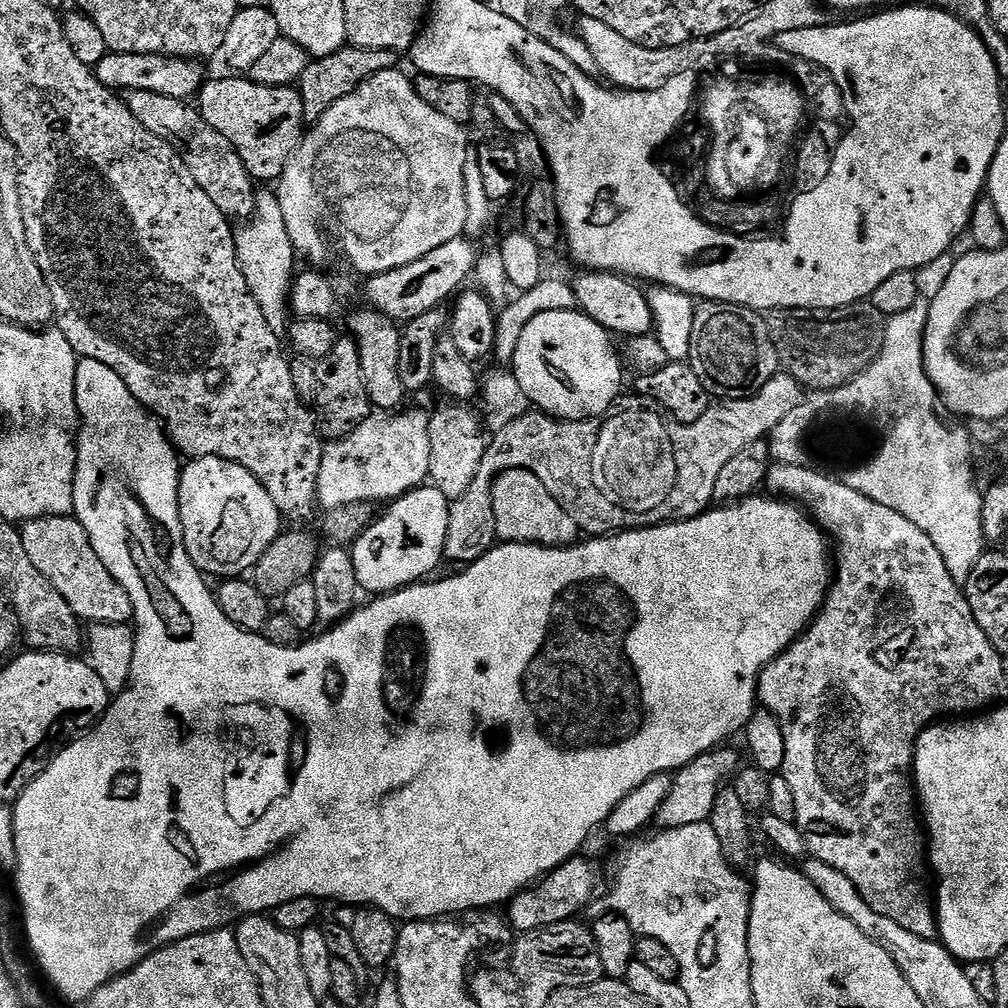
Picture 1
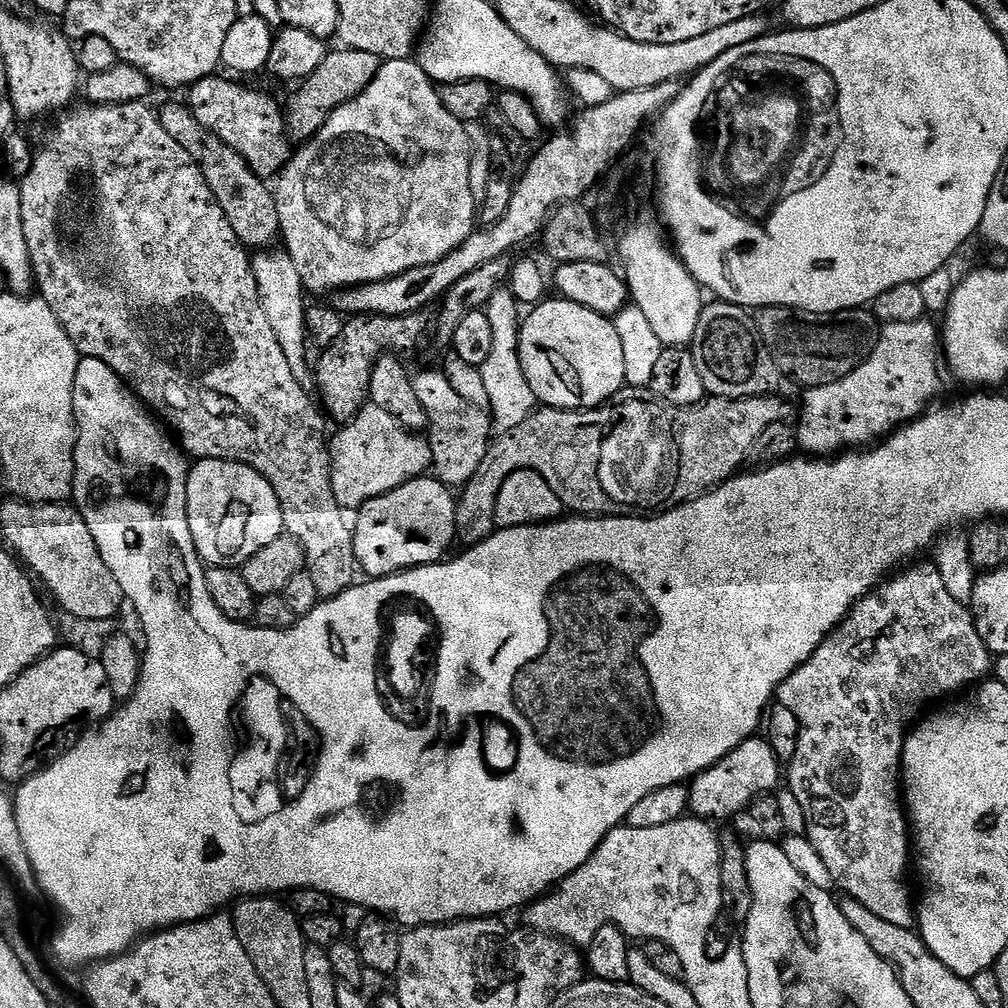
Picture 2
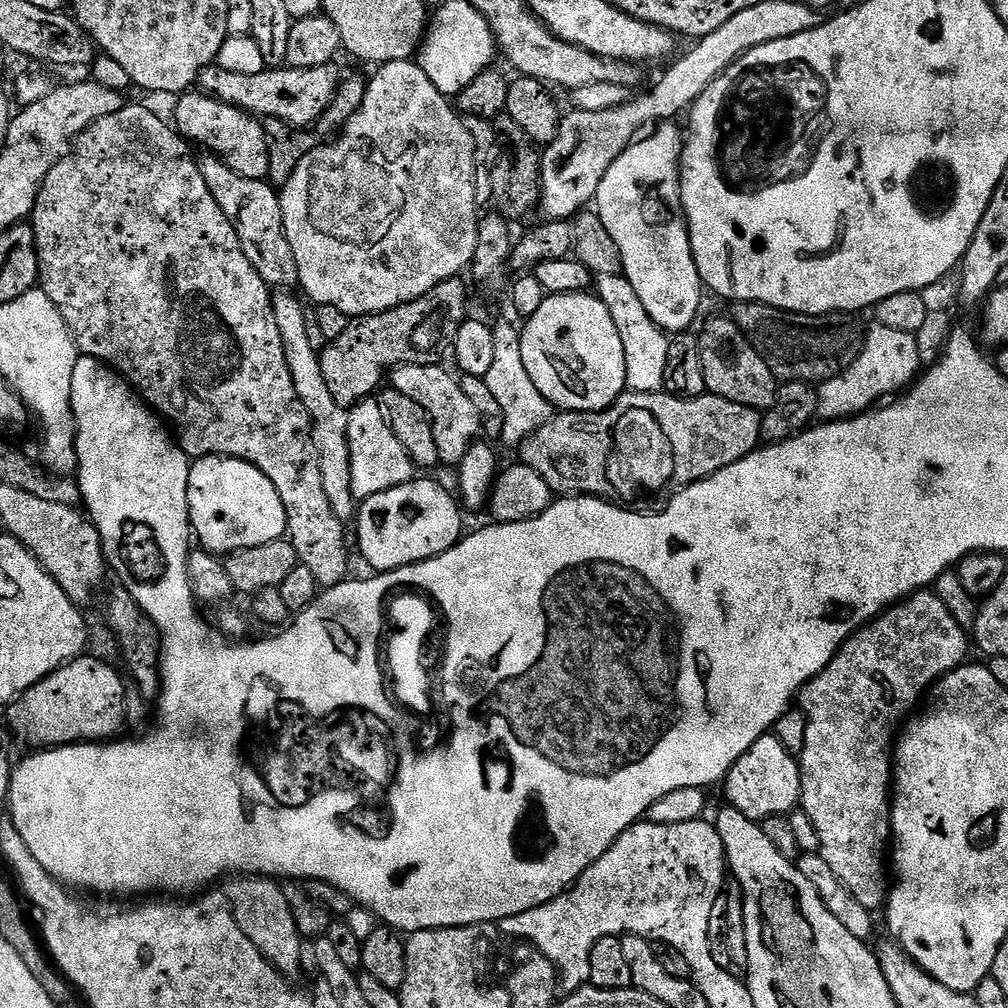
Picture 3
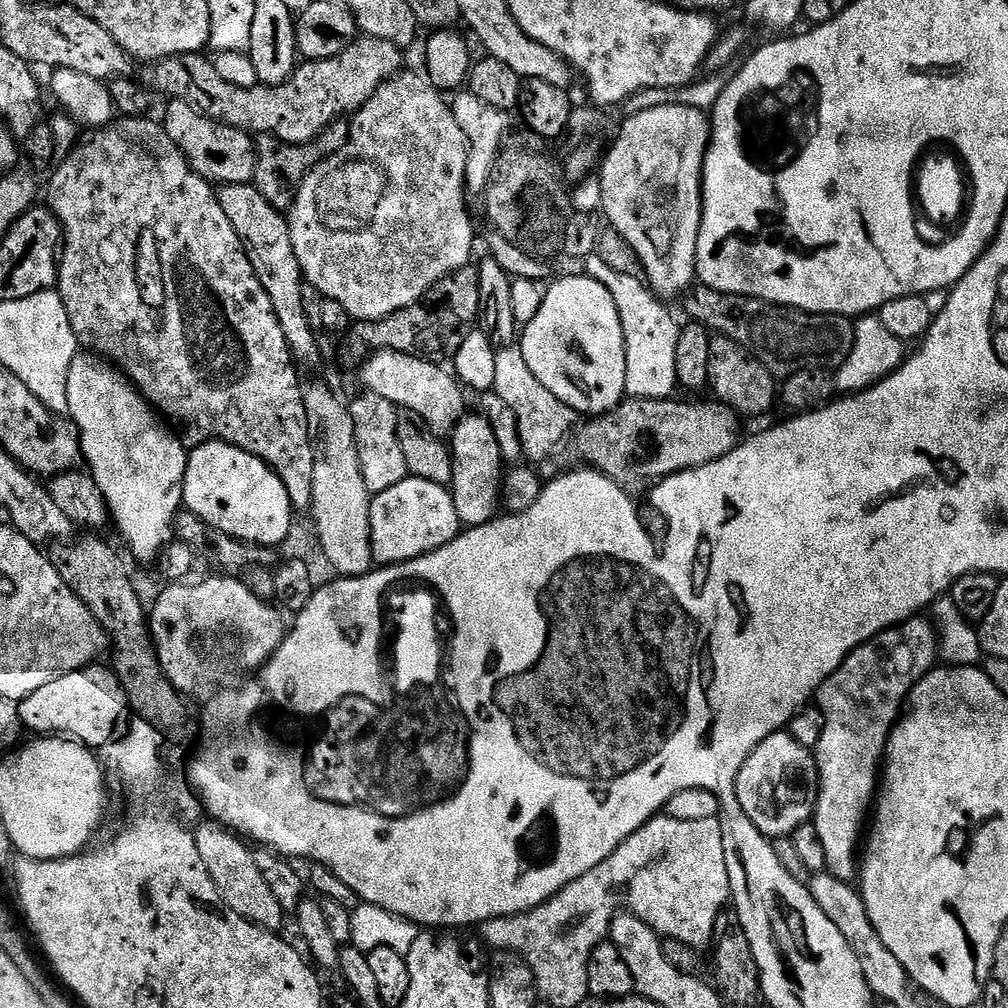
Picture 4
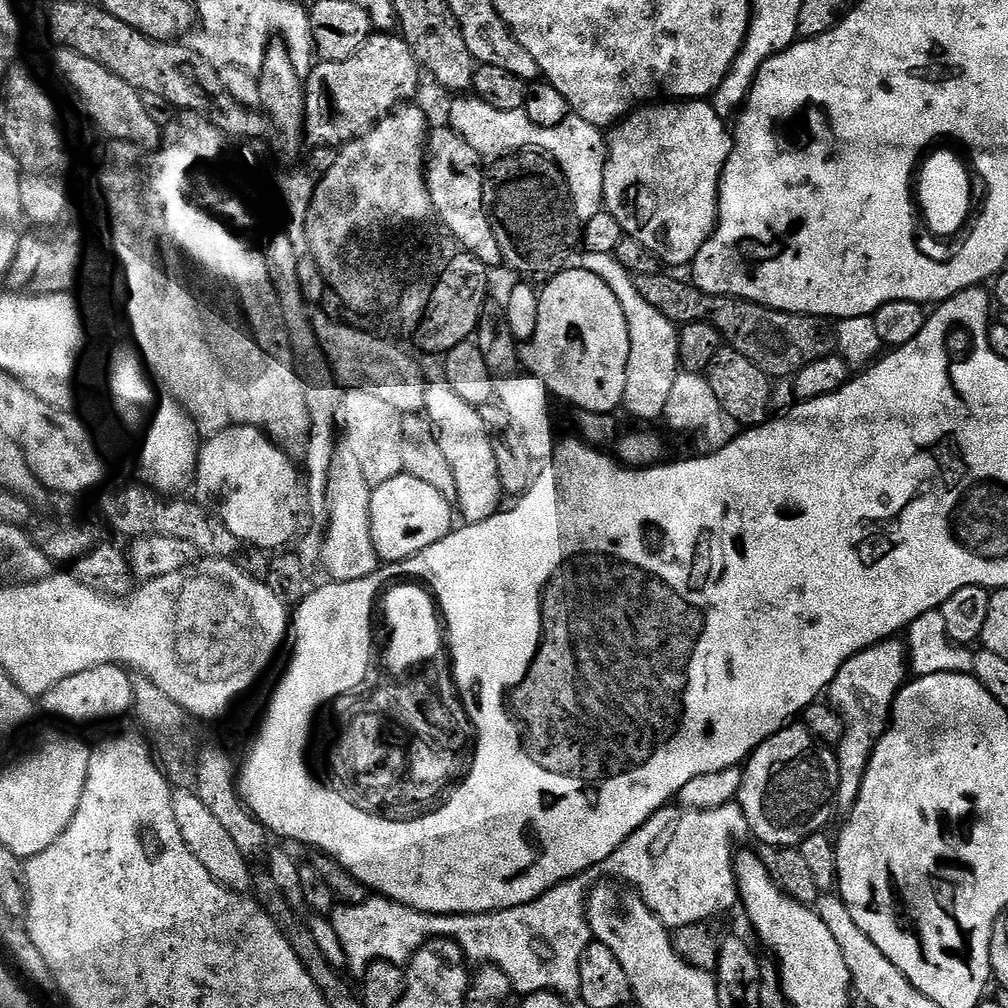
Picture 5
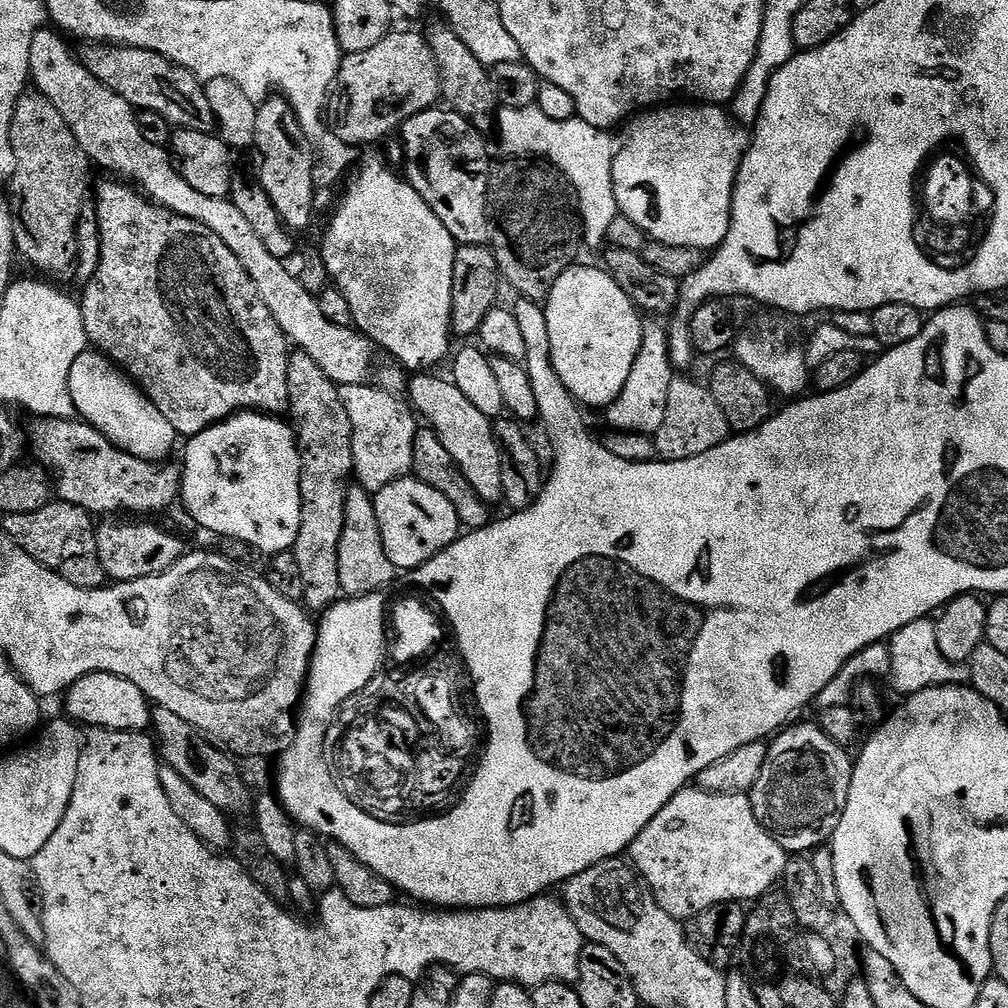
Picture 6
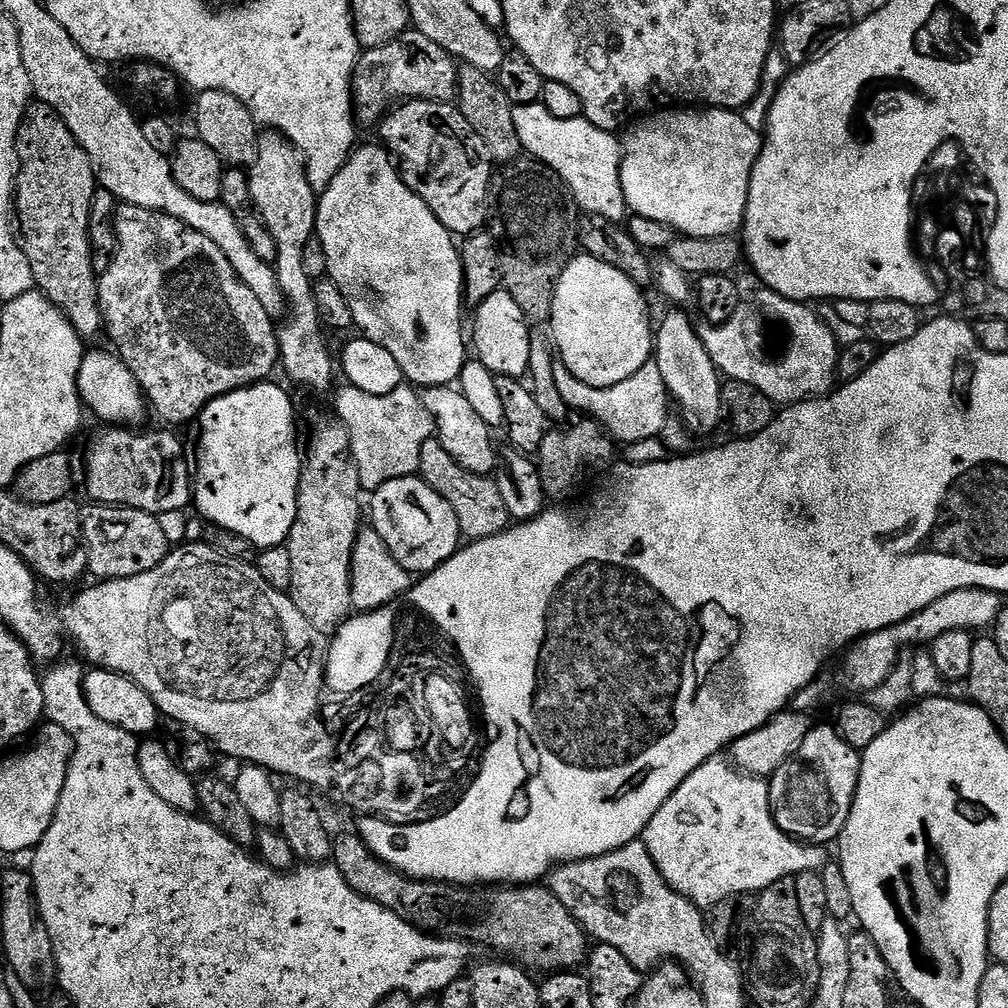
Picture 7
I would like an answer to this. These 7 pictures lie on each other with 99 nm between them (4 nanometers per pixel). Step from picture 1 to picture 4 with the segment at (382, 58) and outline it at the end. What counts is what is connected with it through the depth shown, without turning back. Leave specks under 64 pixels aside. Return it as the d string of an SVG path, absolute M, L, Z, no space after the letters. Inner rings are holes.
M341 118L335 120L326 130L322 130L322 134L318 134L318 138L305 144L287 144L276 136L257 135L254 140L256 146L254 183L262 194L262 198L266 198L266 202L270 202L270 206L274 206L274 210L287 213L296 200L302 182L314 170L314 166L318 166L322 161L329 160L334 154L338 154L338 150L342 150L342 146L346 146L349 131L349 121Z

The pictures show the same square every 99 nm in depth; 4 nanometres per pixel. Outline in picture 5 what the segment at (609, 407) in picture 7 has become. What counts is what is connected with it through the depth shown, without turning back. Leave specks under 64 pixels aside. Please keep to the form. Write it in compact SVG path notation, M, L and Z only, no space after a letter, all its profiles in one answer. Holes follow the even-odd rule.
M577 250L570 254L568 267L574 270L586 270L590 274L602 278L602 282L606 282L606 286L610 286L610 290L614 290L614 298L618 298L618 302L622 306L622 314L626 314L628 319L628 333L630 334L628 381L626 382L626 394L622 405L623 411L628 411L636 420L657 419L659 421L664 415L667 398L670 397L670 390L673 389L675 378L682 372L680 366L680 334L677 325L672 324L670 318L666 318L666 314L659 312L640 293L640 287L637 286L632 273L624 269L622 262L618 262L618 258L614 254L598 254L587 250Z

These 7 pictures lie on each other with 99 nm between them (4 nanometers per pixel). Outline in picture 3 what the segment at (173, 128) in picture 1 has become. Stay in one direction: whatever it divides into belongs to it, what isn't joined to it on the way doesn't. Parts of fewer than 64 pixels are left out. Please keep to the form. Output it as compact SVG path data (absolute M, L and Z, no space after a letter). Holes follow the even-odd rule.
M204 154L201 157L198 163L201 174L206 178L206 186L210 194L214 194L214 202L222 206L222 214L230 218L238 234L238 242L242 242L242 254L250 258L250 266L258 270L269 289L295 289L300 282L298 262L294 262L294 250L290 250L290 242L286 238L279 191L268 180L242 178L242 174L230 170L230 166L226 166L226 162L216 156Z

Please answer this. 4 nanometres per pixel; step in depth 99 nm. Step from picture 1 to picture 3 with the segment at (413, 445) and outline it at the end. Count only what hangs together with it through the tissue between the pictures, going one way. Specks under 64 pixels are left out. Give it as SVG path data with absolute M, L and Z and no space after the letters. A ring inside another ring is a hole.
M376 398L361 400L351 405L348 413L348 441L350 442L350 486L354 498L362 502L374 494L394 490L417 479L418 469L406 452L406 446L398 442L398 434L386 422Z

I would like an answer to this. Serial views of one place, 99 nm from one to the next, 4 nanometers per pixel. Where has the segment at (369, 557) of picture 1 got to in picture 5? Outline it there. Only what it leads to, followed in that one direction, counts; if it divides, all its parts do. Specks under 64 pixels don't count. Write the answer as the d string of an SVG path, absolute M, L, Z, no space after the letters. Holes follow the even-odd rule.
M407 474L390 478L390 482L384 482L372 490L370 534L374 538L374 550L381 561L388 564L409 560L411 556L417 556L442 542L442 538L453 531L452 514L454 518L453 505L428 483Z

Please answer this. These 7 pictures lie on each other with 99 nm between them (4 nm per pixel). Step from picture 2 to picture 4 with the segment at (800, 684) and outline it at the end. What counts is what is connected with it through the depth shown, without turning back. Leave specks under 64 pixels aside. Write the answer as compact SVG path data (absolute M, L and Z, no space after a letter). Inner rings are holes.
M923 615L914 616L911 620L904 620L893 628L887 628L874 639L859 644L844 659L842 666L838 666L834 674L830 674L828 681L817 690L814 697L824 715L822 738L814 750L816 765L820 771L820 793L814 823L822 838L822 846L826 849L826 869L839 880L852 882L857 879L858 845L861 843L870 809L878 796L882 761L888 750L888 740L902 715L908 697L912 695L913 686L938 664L938 629L931 619L924 619Z

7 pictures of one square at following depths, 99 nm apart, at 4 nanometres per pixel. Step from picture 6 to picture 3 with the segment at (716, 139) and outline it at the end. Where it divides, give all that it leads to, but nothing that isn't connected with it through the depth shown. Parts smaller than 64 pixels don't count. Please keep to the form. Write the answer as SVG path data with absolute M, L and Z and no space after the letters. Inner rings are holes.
M665 122L633 140L625 152L614 158L614 166L606 170L606 178L602 178L602 186L598 186L594 201L596 215L602 218L602 226L606 226L606 231L610 238L614 238L622 254L623 276L630 286L634 286L634 294L642 298L646 314L650 314L656 325L669 334L687 332L693 327L692 323L700 312L702 293L702 281L694 262L688 220L680 197L680 156L684 153L685 133L678 125L676 122Z

